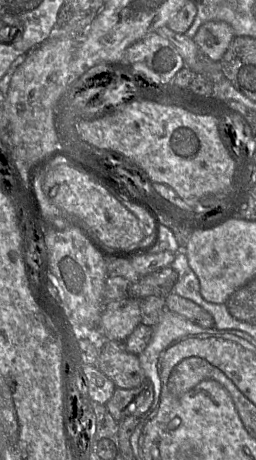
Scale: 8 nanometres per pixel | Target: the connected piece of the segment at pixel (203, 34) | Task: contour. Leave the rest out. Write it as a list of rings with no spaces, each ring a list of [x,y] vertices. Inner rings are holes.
[[[222,21],[202,24],[192,38],[200,51],[213,62],[219,62],[235,35],[232,27]]]

